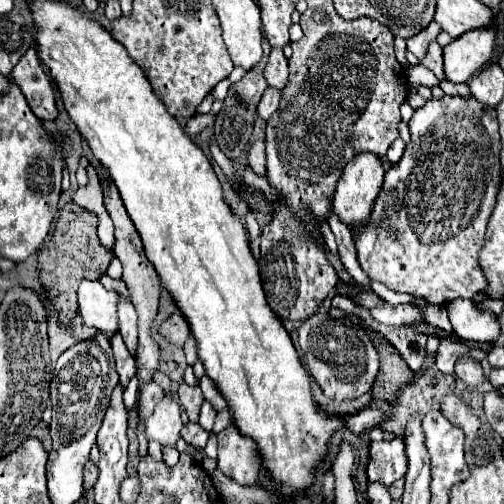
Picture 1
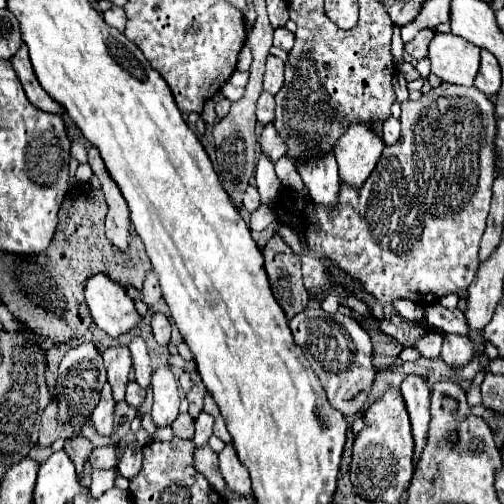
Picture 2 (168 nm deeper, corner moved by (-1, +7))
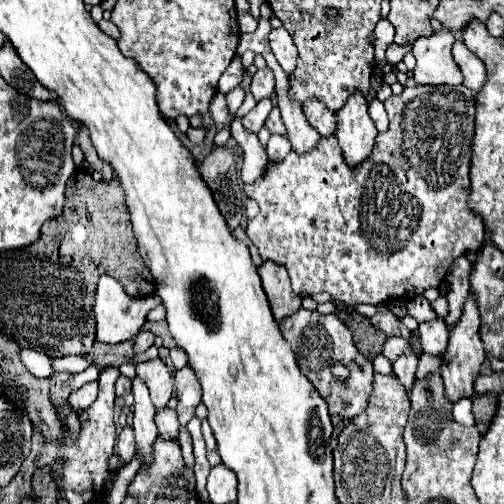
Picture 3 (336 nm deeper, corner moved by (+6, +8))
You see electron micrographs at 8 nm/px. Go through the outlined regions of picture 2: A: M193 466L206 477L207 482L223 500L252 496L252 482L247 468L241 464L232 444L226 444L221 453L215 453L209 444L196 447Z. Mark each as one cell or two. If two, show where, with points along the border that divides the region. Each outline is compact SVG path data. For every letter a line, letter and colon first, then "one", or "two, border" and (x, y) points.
A: two, border (218, 454), (218, 471), (223, 482), (240, 497)

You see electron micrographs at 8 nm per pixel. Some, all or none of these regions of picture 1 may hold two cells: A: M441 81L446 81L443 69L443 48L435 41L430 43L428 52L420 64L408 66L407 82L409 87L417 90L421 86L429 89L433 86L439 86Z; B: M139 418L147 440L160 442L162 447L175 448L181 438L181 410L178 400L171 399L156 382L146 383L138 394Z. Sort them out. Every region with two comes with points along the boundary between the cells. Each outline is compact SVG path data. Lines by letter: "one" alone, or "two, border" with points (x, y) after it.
A: two, border (420, 63), (425, 65), (441, 80)
B: two, border (167, 394), (156, 404), (153, 411), (141, 421)

